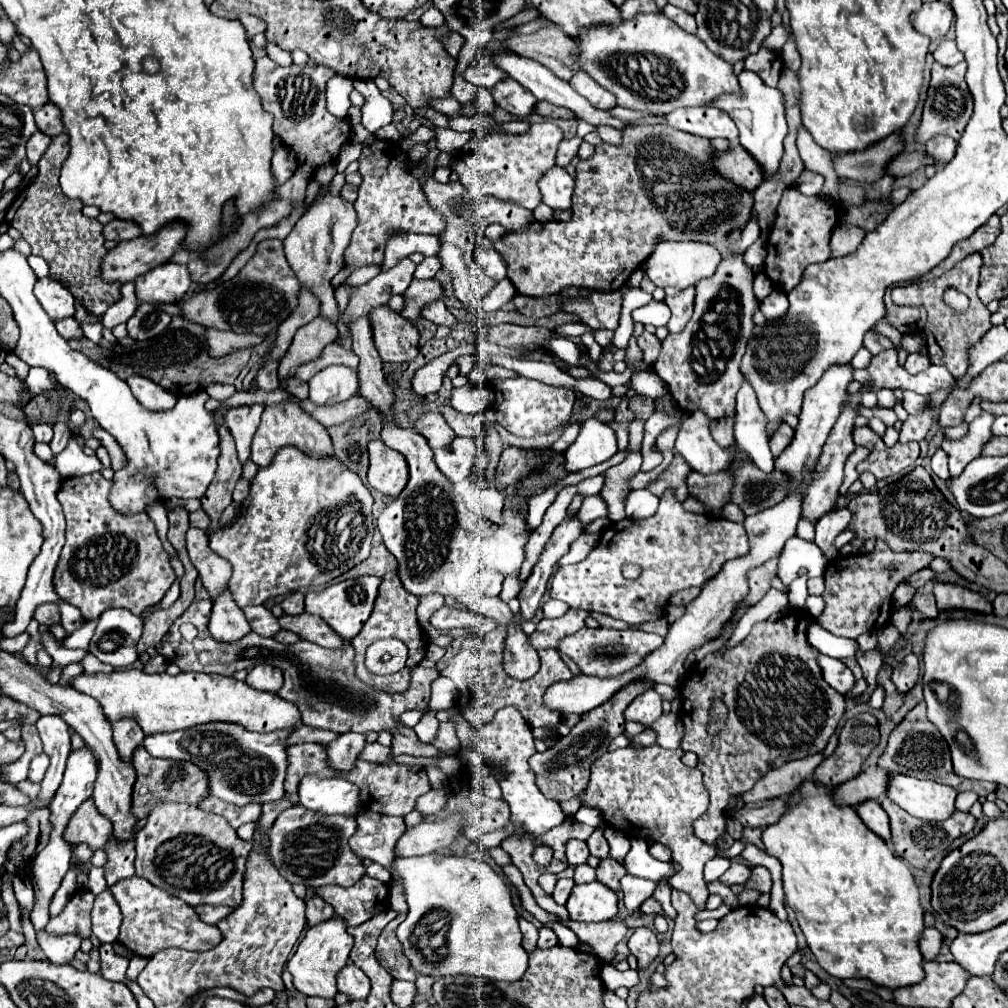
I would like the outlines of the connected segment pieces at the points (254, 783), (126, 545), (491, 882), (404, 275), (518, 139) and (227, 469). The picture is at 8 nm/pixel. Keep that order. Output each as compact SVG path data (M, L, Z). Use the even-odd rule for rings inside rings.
M204 723L184 731L148 735L144 747L152 757L198 765L206 773L212 797L244 807L248 803L264 805L284 797L284 779L288 771L288 747L284 747L284 739L288 739L290 733L292 731L252 733L236 723Z
M102 473L64 479L58 491L58 501L64 507L66 515L66 545L56 565L54 587L60 599L76 605L82 611L82 617L86 621L96 619L102 611L112 607L126 607L134 615L140 615L142 609L158 603L168 591L168 587L176 581L170 557L162 549L162 543L156 535L156 527L150 517L144 513L120 515L118 511L112 511L112 505L108 503L108 491L112 491L112 481L104 479Z
M432 853L410 859L396 857L390 873L392 881L400 881L404 887L408 915L398 927L398 939L416 973L434 977L466 973L494 981L518 981L524 975L528 969L528 953L522 947L518 913L512 905L508 885L494 873L492 867L472 857ZM432 909L444 909L450 915L450 929L446 937L448 955L442 961L426 961L422 951L410 939L414 925Z
M402 259L396 267L390 271L382 271L372 281L362 285L354 291L350 297L350 303L346 311L342 313L342 321L346 327L352 325L352 319L358 319L360 315L366 315L372 307L388 303L388 299L396 293L404 293L414 279L416 265L410 259Z
M546 121L540 125L530 125L530 129L522 135L508 135L508 133L488 133L476 131L472 141L466 145L474 149L480 143L480 151L462 149L462 159L476 171L480 171L480 195L494 195L498 199L516 201L526 209L536 209L542 203L542 195L538 189L540 175L554 167L554 157L558 143L564 139L560 127Z
M214 409L212 415L214 415L216 427L220 431L220 459L218 459L216 477L208 485L208 491L204 493L204 497L200 499L202 509L212 519L208 533L218 529L218 517L230 505L232 489L242 473L242 465L240 465L238 455L236 455L236 445L232 443L232 435L228 435L228 429L224 427L224 409Z

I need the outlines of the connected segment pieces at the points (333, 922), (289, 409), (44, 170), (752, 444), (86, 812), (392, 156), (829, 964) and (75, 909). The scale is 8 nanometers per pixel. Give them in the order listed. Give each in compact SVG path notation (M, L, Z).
M334 915L332 919L326 919L324 923L318 923L316 927L310 927L300 941L296 953L288 961L286 969L294 977L294 985L304 995L318 995L318 997L334 997L336 991L336 973L348 963L348 955L352 951L354 939L346 931L344 919Z
M288 397L286 401L280 401L280 403L274 403L274 405L266 405L264 413L262 413L262 421L260 421L260 427L256 429L256 435L252 439L252 455L250 459L264 467L272 461L272 457L276 455L276 451L284 445L296 445L300 447L302 451L306 453L312 453L312 455L332 455L334 449L332 449L332 441L326 433L326 427L320 425L312 415L308 415L302 407L300 407L300 399L298 397Z
M60 133L52 139L48 151L38 161L38 175L28 187L24 187L10 209L6 211L8 225L16 227L30 243L32 255L42 257L50 265L50 277L70 285L70 293L84 303L94 315L104 315L106 309L120 301L120 283L104 283L100 277L100 261L108 253L104 247L102 223L82 213L84 203L80 199L68 199L58 183L60 167L70 151L68 135Z
M748 379L742 381L742 387L736 397L736 425L734 425L734 437L736 445L744 449L750 459L760 467L764 473L774 471L774 459L768 447L768 435L766 435L766 419L764 413L758 407L756 395Z
M86 799L76 809L76 815L72 815L72 819L68 821L64 839L72 845L86 843L86 845L90 845L92 851L96 851L96 849L104 847L110 833L112 833L110 819L104 819L104 815L100 815L100 811L96 811L96 805L92 803L92 799Z
M370 137L364 143L364 151L360 155L360 173L362 173L362 185L358 187L358 199L356 199L356 213L358 213L358 225L352 233L350 247L346 249L346 263L354 267L370 265L370 263L382 263L384 247L388 233L392 229L402 231L416 231L416 233L430 233L440 235L444 229L442 217L428 207L426 197L422 195L418 181L412 175L404 173L404 159L406 153L400 149L398 143L390 141L378 141Z
M804 779L804 783L788 797L786 811L780 821L764 829L766 853L774 855L782 863L786 903L790 909L794 909L808 947L812 949L820 967L830 975L866 977L872 983L890 989L914 985L924 979L922 953L918 949L918 939L924 929L924 911L920 907L918 887L908 865L894 857L886 843L890 839L888 813L880 807L880 801L872 799L868 799L868 803L860 803L856 809L836 807L836 803L828 799L828 791L832 791L832 787Z
M78 889L74 897L68 901L68 905L64 907L64 911L48 921L46 931L52 935L80 935L82 939L90 939L92 901L94 895L88 889Z

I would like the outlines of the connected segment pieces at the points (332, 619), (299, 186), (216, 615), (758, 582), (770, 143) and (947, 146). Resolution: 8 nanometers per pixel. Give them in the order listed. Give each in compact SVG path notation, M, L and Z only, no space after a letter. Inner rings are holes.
M364 575L364 577L358 577L358 579L340 581L336 585L324 587L320 591L308 591L306 593L306 601L304 601L306 603L306 611L314 613L314 615L320 615L340 637L352 639L352 637L358 635L358 631L362 629L362 625L370 617L374 601L378 597L380 583L382 583L382 579Z
M268 57L256 61L254 89L262 99L264 111L274 115L274 133L280 135L284 139L284 145L290 151L294 151L294 155L298 157L298 167L284 185L276 187L274 197L268 203L264 203L256 211L250 211L250 215L244 215L244 221L234 235L228 235L224 241L220 241L220 245L214 245L210 251L198 253L196 259L192 259L188 263L188 271L194 281L210 283L216 277L220 277L228 269L230 261L250 245L250 241L258 229L280 223L284 217L288 217L294 211L296 203L306 201L306 189L308 189L308 183L310 183L314 171L318 167L330 165L338 159L340 149L342 149L342 145L346 145L350 141L352 131L350 131L350 123L346 119L334 117L326 109L326 97L324 97L326 81L332 75L334 75L332 69L316 65L314 61L310 61L308 65L290 65L290 67L280 67ZM280 99L284 99L284 109L282 109Z
M228 587L214 599L208 629L218 641L234 641L252 631L244 617L244 611L232 599L232 593L228 591Z
M770 559L762 567L752 569L748 573L750 593L740 605L754 605L754 603L758 603L764 597L764 593L770 589L770 579L776 575L776 571L778 571L778 559Z
M742 69L738 79L740 79L744 97L722 95L712 105L726 111L734 119L734 123L740 131L740 145L762 165L764 175L772 177L778 171L780 157L782 157L782 151L784 151L782 141L788 133L786 115L784 115L784 93L780 89L768 87L766 83L762 83L762 79L756 73L752 73L748 69Z
M936 135L926 143L926 155L934 161L932 165L936 169L944 167L944 163L952 161L952 155L956 153L956 141L948 135Z

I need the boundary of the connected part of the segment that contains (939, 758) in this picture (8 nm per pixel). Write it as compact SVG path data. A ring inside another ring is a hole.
M918 703L904 719L902 723L892 731L888 739L888 747L878 759L878 765L892 771L892 773L902 773L910 775L916 779L932 779L942 785L954 787L958 793L960 791L974 791L980 797L988 797L998 789L996 783L986 783L986 781L968 781L964 777L958 777L952 771L952 761L948 755L948 743L944 743L940 731L926 719L926 703Z

